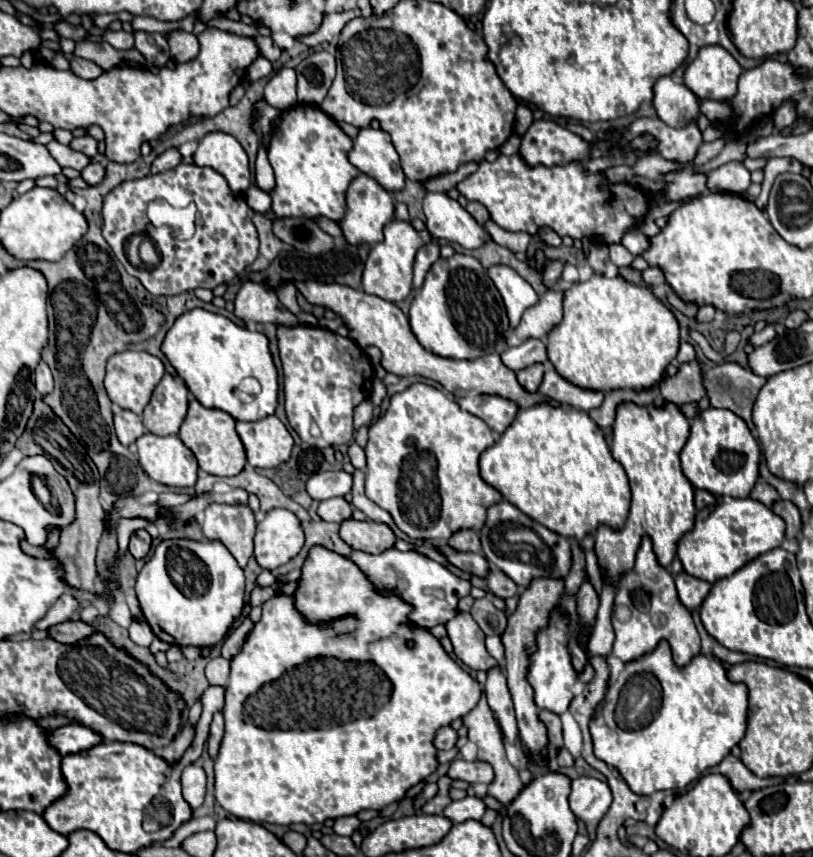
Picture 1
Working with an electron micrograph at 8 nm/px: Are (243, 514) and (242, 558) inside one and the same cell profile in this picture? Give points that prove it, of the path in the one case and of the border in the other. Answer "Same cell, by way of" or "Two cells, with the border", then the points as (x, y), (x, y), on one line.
Same cell, by way of (246, 537)

